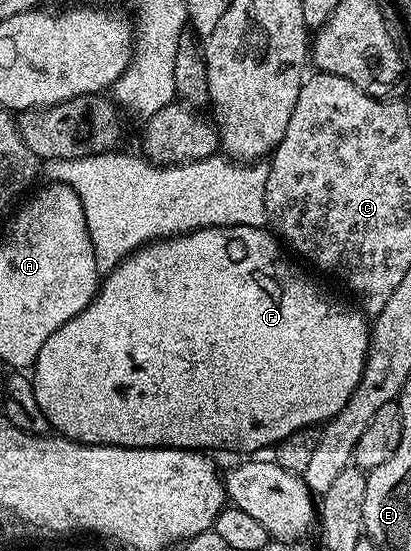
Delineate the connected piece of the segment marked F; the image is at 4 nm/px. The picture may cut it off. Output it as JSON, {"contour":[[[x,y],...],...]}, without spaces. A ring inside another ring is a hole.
{"contour":[[[225,226],[224,228],[198,228],[196,232],[188,232],[181,236],[168,236],[166,240],[157,240],[150,244],[144,244],[143,247],[135,252],[129,253],[112,272],[106,273],[106,276],[99,285],[98,292],[95,293],[95,297],[89,302],[89,306],[85,306],[85,310],[81,310],[81,314],[69,318],[69,322],[65,322],[65,326],[61,326],[61,330],[57,330],[57,334],[49,334],[49,342],[45,342],[45,346],[41,346],[41,354],[37,354],[33,371],[29,377],[36,394],[37,405],[39,405],[41,414],[45,416],[50,427],[58,435],[65,436],[77,444],[112,444],[113,446],[121,446],[122,448],[189,448],[192,450],[228,448],[231,452],[255,454],[258,453],[255,452],[258,448],[268,447],[267,449],[270,449],[272,446],[281,443],[285,438],[289,438],[289,434],[302,432],[315,426],[311,424],[320,423],[319,425],[322,425],[324,422],[335,417],[343,409],[345,402],[349,402],[353,390],[357,390],[357,386],[361,382],[361,374],[367,361],[367,345],[371,342],[369,320],[358,307],[355,307],[356,309],[350,308],[349,305],[342,304],[339,300],[330,300],[327,297],[326,290],[317,281],[310,280],[297,265],[290,264],[283,257],[282,251],[284,252],[284,249],[281,247],[280,241],[266,227]]]}

